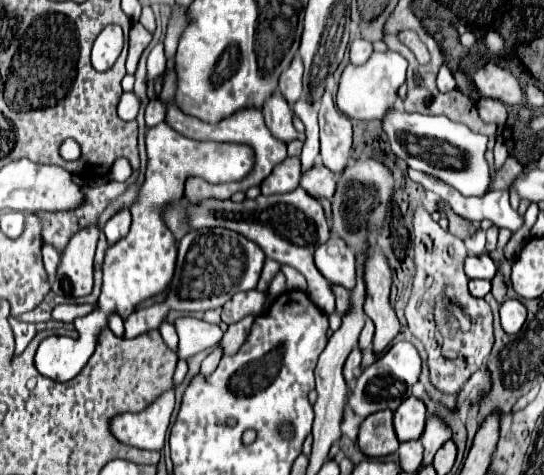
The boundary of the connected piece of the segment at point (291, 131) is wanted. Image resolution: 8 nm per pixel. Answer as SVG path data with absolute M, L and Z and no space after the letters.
M281 94L271 96L265 106L263 106L263 116L265 116L265 124L271 130L273 138L277 138L279 142L293 142L294 139L305 141L305 135L301 136L291 122L291 110L289 104L281 98Z

